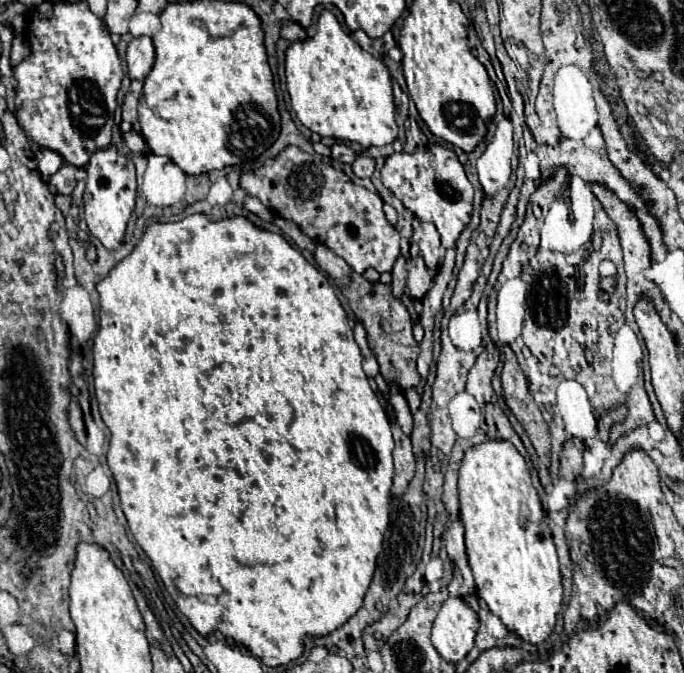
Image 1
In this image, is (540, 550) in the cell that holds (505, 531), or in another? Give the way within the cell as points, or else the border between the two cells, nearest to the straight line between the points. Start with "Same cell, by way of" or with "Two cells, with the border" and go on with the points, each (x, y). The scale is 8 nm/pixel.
Same cell, by way of (523, 547), (525, 555), (532, 552)

